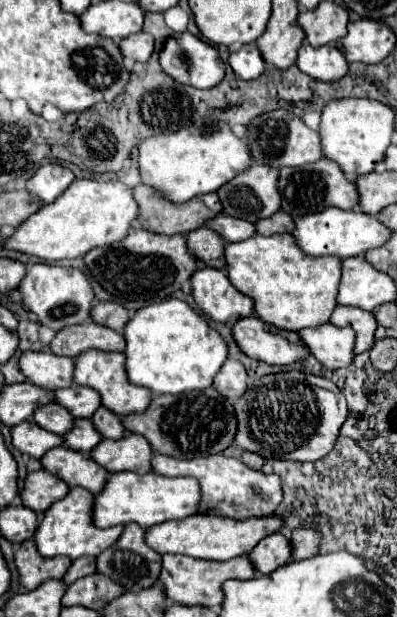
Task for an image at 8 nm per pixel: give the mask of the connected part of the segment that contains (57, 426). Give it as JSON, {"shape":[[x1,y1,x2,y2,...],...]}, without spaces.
{"shape":[[47,404,47,406,41,406,37,412,35,412,35,418,33,418,41,428,49,430,49,432,55,432,55,434,67,434,71,428,73,428,73,422,75,418,69,416,69,412,65,412,63,406,57,406,57,404]]}

